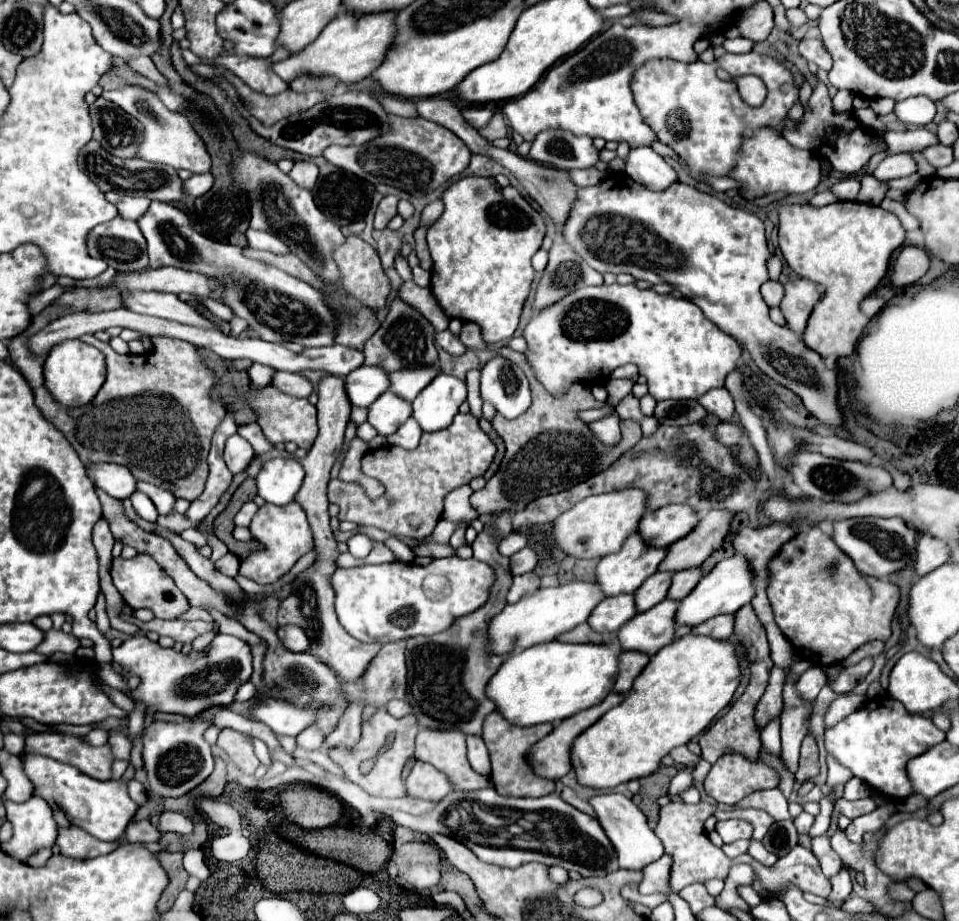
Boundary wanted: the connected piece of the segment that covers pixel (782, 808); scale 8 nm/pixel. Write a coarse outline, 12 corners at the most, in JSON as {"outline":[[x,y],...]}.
{"outline":[[757,790],[736,808],[769,812],[775,821],[791,819],[781,790]]}

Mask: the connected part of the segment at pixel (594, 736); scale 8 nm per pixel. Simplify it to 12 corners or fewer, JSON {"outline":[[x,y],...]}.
{"outline":[[733,642],[661,648],[571,750],[579,782],[615,788],[729,706]]}

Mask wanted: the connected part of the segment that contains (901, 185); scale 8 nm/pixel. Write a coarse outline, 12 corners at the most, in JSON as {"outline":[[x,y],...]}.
{"outline":[[921,176],[899,178],[885,182],[889,190],[913,190]]}

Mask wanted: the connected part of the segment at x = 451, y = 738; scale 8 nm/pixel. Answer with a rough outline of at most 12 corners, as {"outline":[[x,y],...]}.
{"outline":[[423,728],[415,758],[445,772],[455,790],[489,778],[471,768],[465,734]]}

